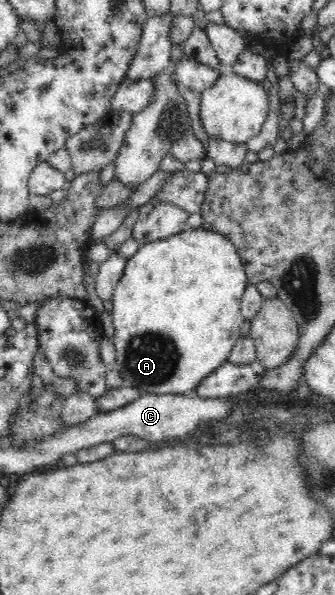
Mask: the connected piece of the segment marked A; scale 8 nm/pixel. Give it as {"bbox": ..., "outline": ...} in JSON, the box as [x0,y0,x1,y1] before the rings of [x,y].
{"bbox":[111,228,250,395],"outline":[[[187,228],[176,235],[170,235],[169,238],[140,246],[140,249],[132,257],[127,258],[123,276],[120,278],[120,283],[116,285],[111,298],[113,303],[111,315],[115,327],[113,343],[115,344],[116,362],[120,366],[124,383],[140,389],[142,393],[194,395],[195,387],[208,374],[227,361],[236,340],[241,337],[240,325],[245,320],[241,314],[241,299],[248,285],[250,285],[250,281],[248,281],[244,264],[236,248],[228,238],[216,231],[208,231],[204,228]]]}

